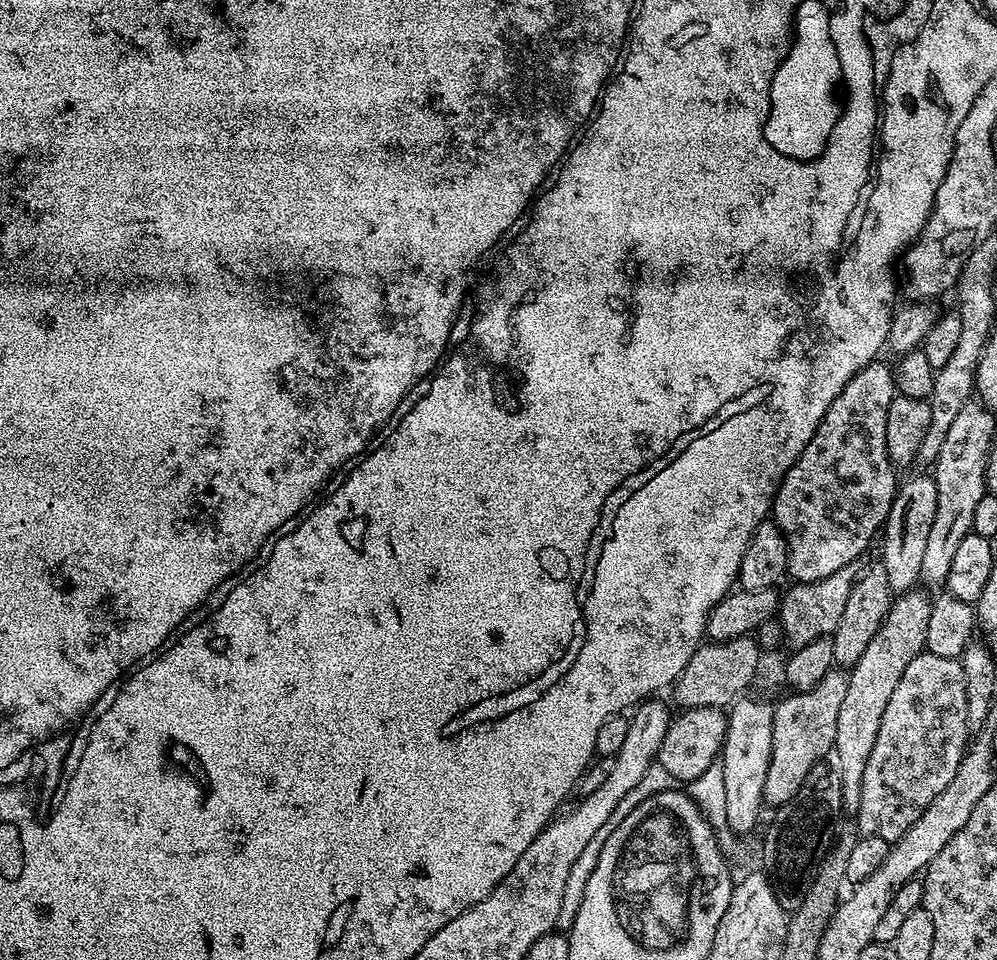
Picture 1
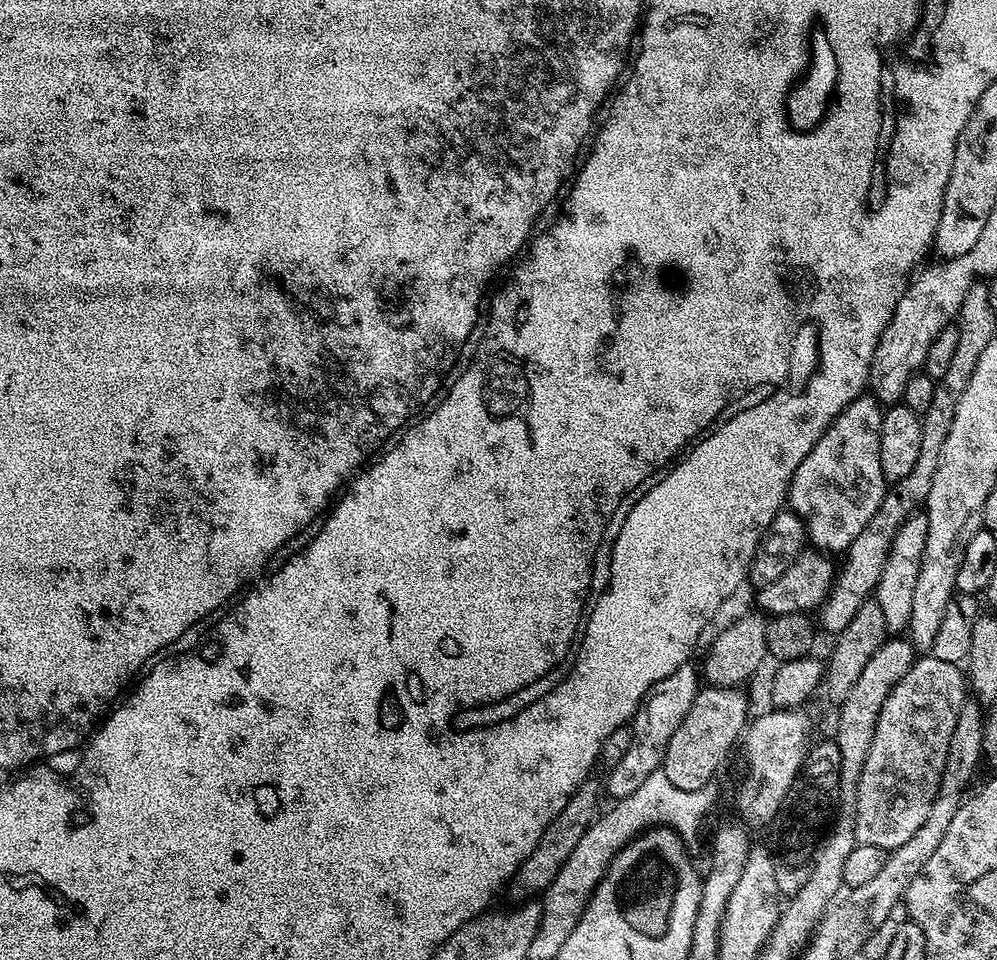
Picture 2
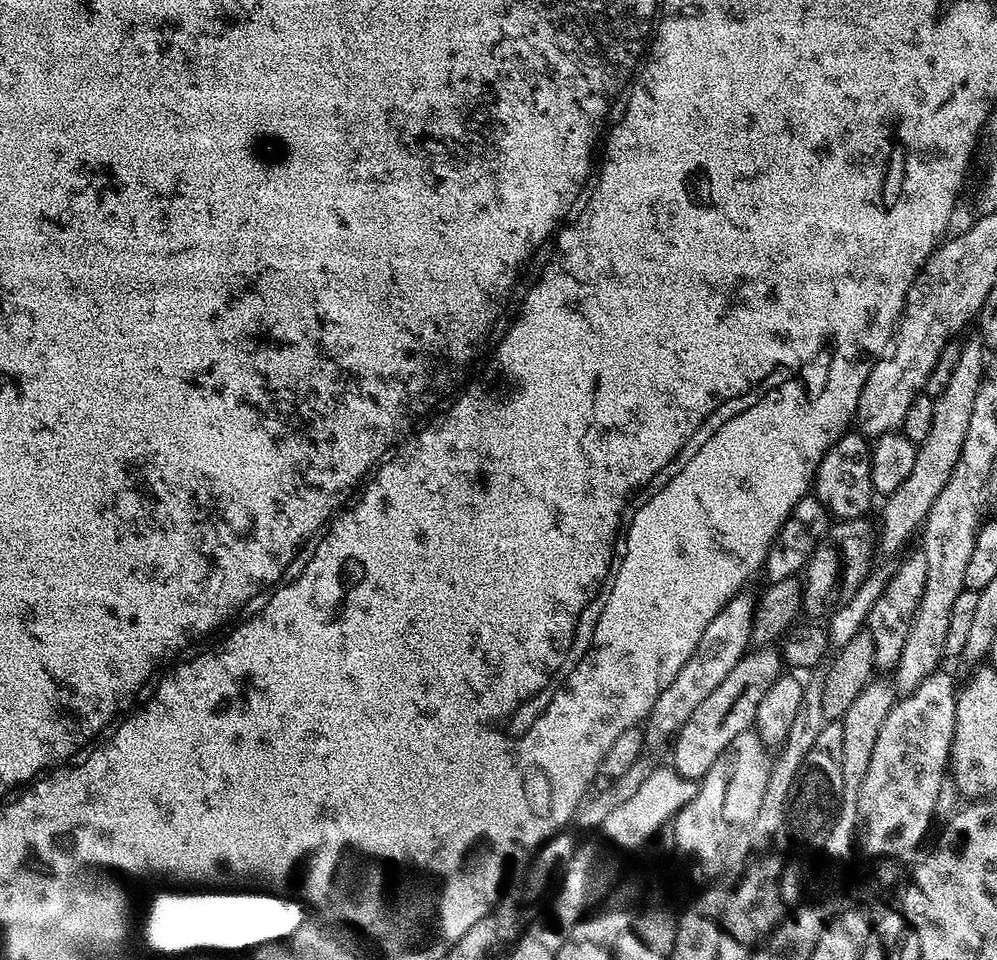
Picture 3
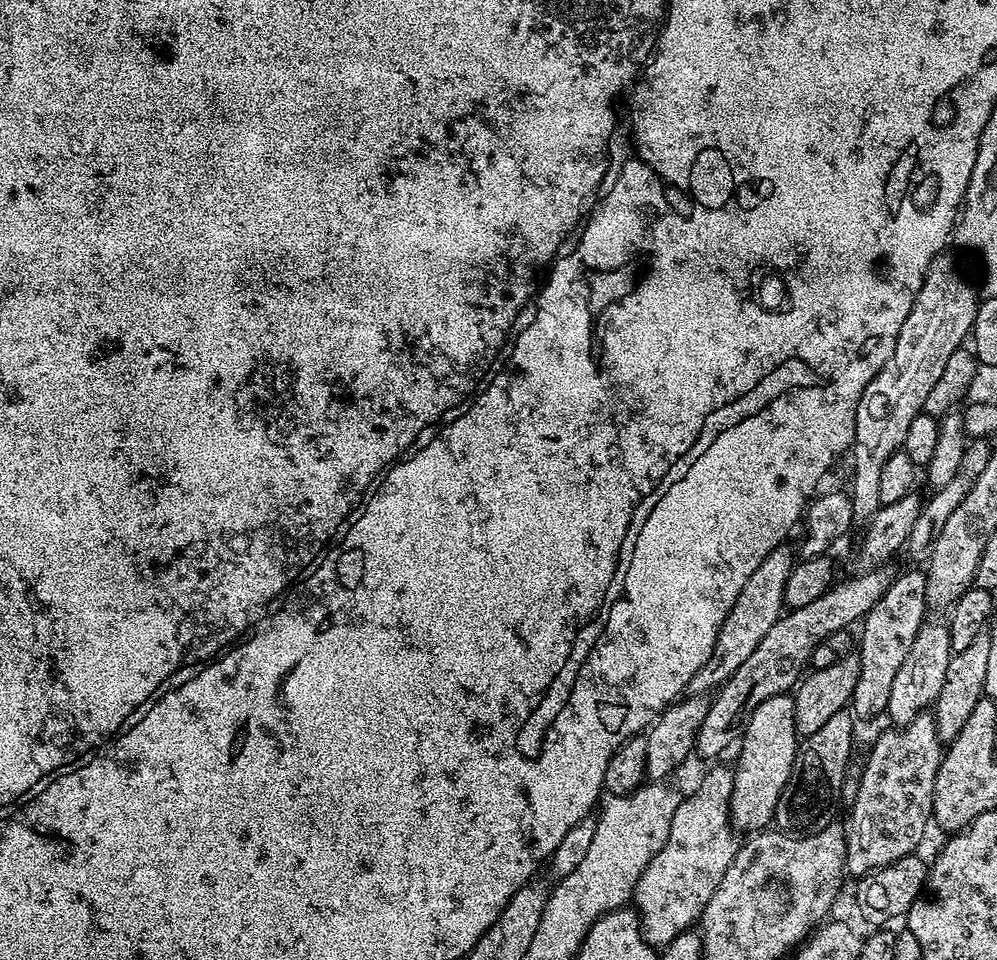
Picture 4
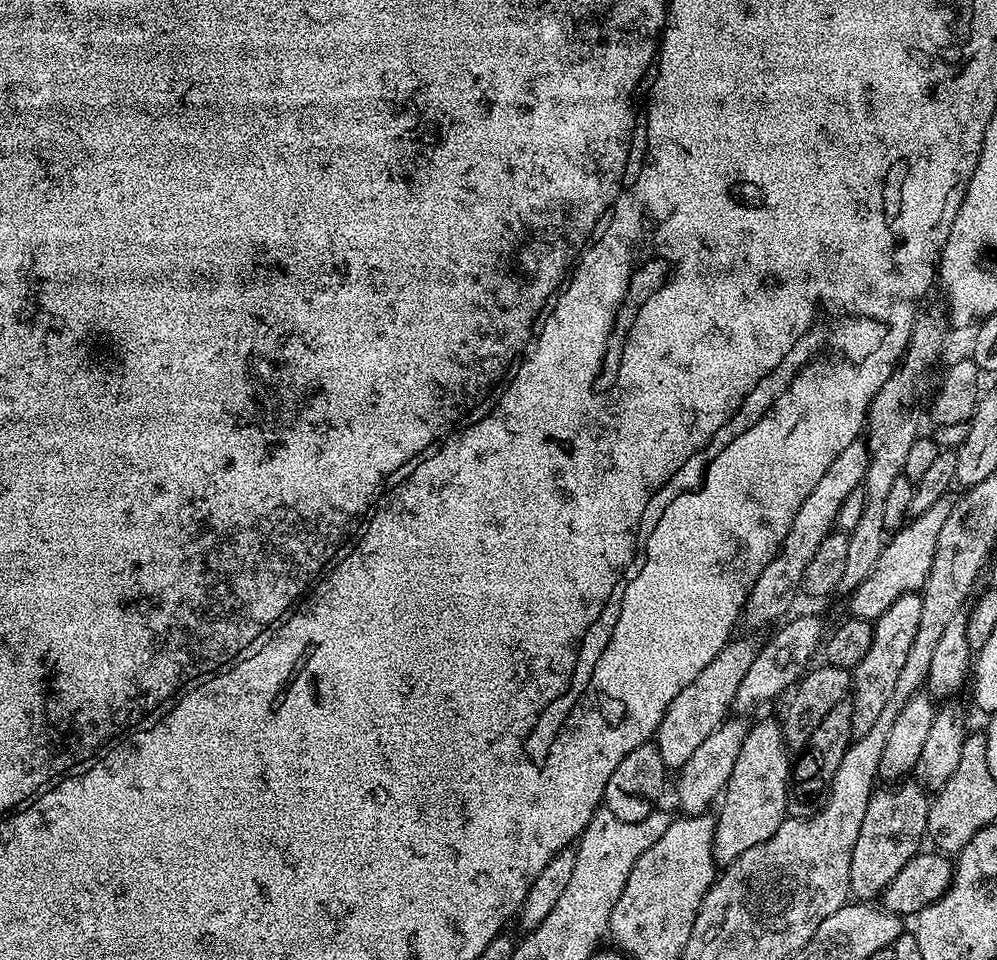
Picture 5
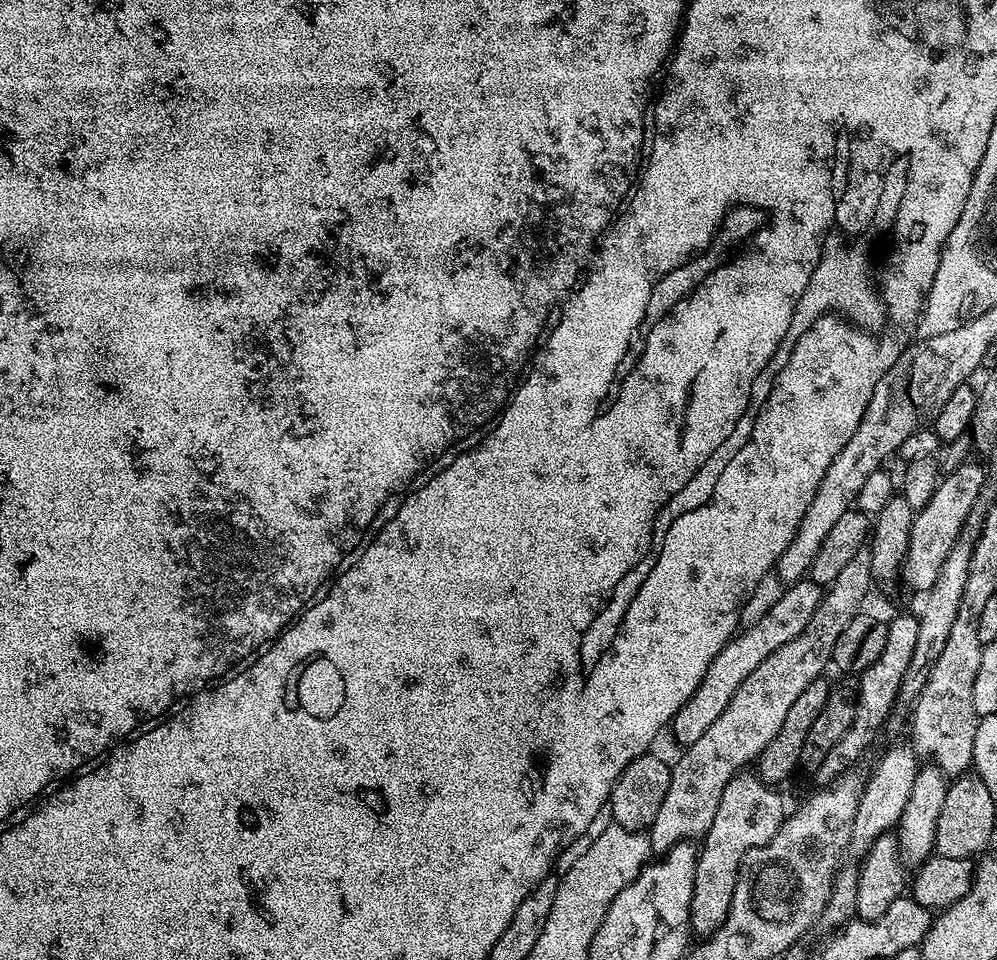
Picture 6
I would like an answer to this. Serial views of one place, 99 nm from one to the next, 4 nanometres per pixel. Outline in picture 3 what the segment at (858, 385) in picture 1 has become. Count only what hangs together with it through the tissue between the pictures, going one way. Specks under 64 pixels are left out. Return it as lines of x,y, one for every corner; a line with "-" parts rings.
856,430
845,432
822,458
816,471
814,495
833,517
836,515
837,521
858,520
869,515
868,507
874,501
871,465
869,441

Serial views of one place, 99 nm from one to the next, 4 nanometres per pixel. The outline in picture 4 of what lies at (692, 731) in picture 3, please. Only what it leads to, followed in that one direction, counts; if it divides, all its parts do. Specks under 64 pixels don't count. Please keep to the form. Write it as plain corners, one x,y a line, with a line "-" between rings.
866,570
862,576
856,576
853,580
833,583
822,598
816,599
801,608
793,608
785,611
774,626
766,633
766,638
758,642
754,654
734,670
734,674
719,685
718,691
711,697
706,718
702,720
702,726
696,735
695,755
720,756
724,748
737,743
744,735
744,728
750,722
750,714
766,702
766,698
783,696
791,693
799,685
806,669
809,667
814,646
830,634
851,629
851,624
859,625
864,616
886,594
890,583
890,576
884,570

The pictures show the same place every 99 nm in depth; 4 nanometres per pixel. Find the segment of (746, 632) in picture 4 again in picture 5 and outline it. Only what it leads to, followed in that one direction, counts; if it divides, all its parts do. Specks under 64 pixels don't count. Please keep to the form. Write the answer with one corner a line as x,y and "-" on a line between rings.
863,439
855,440
853,444
846,446
846,450
842,450
842,454
838,454
838,458
834,458
826,474
822,474
810,498
806,498
806,502
802,502
802,507
798,509
798,514
794,514
794,522
790,522
790,530
778,554
768,563
766,570
758,574
758,582
754,582
748,600
744,604
743,623
748,623
752,628
760,628
763,624
787,617
793,611
792,603
795,602
796,596
798,597
802,570
806,570
806,565
809,564
810,558
814,558
818,546
822,546
822,538
826,538
829,532
833,531
836,515
846,494
861,487
864,472
868,469
869,455
867,443

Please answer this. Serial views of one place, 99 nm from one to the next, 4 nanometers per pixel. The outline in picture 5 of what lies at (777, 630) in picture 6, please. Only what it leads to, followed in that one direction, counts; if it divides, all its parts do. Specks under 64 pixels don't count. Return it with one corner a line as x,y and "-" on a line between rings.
729,640
714,662
710,662
710,666
706,666
706,670
702,670
702,674
698,674
698,678
694,678
694,682
690,682
674,702
670,702
654,737
665,769
678,770
694,755
694,750
698,750
698,746
702,746
702,742
706,742
706,738
710,738
710,734
729,719
730,709
736,703
738,686
742,686
742,678
746,678
746,670
750,670
757,651
757,641

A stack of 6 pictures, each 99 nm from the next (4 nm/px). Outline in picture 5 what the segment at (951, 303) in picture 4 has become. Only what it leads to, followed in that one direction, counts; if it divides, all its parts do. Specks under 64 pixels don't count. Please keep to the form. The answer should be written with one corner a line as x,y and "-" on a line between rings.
921,315
912,328
912,337
908,339
908,349
904,351
902,363
892,376
878,390
868,407
866,417
867,446
870,453
868,469
864,472
862,487
864,489
864,505
858,518
858,526
848,533
850,546
846,549
846,567
842,569
839,591
850,594
874,570
878,563
878,554
882,554
886,543
886,493
899,476
904,474
906,457
910,455
910,446
918,438
916,432
916,416
912,413
912,399
920,388
920,375
927,372
926,365
940,356
940,347
944,344
944,328
936,316

